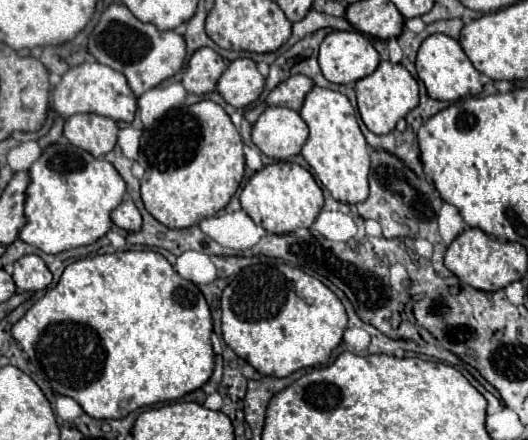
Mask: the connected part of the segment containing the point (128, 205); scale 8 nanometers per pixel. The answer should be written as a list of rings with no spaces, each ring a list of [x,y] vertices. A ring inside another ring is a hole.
[[[126,196],[124,202],[112,212],[112,220],[118,228],[124,228],[128,232],[138,232],[142,226],[142,216],[130,196]]]

